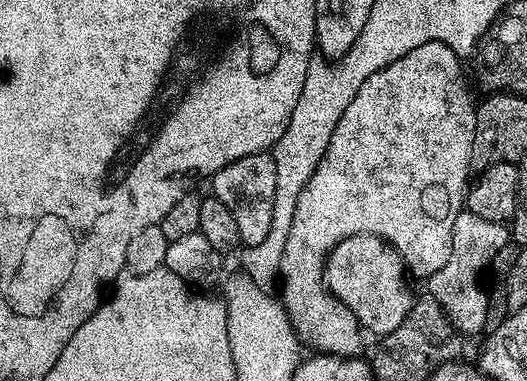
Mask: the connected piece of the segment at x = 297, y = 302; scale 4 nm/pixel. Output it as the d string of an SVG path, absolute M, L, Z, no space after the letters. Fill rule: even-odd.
M431 42L430 44L418 44L414 52L394 60L382 72L374 72L362 88L358 88L358 96L350 100L346 107L346 112L342 112L342 120L338 120L338 128L334 128L334 136L330 136L330 144L326 148L326 156L314 168L314 176L302 188L302 196L298 196L298 204L294 208L294 224L290 224L290 236L286 238L286 252L282 252L282 268L280 269L279 285L284 286L282 301L284 310L288 313L288 319L292 322L301 343L313 346L313 351L321 354L330 354L335 358L355 358L360 351L360 334L362 327L359 320L350 312L346 304L342 304L328 291L324 284L324 259L329 252L334 249L343 238L358 236L359 234L369 234L375 238L382 238L391 244L400 253L404 260L405 267L413 279L421 278L427 280L432 277L446 260L450 260L450 248L452 247L452 233L454 232L454 220L462 212L462 207L466 202L466 187L469 185L468 170L472 166L472 145L474 144L474 132L476 131L476 108L477 103L472 102L472 90L468 87L468 82L464 79L464 70L460 67L461 55L455 54L446 44L441 42Z

